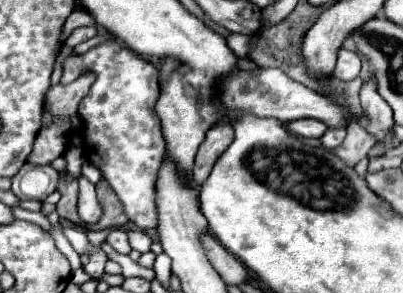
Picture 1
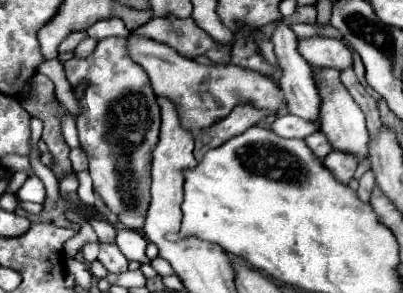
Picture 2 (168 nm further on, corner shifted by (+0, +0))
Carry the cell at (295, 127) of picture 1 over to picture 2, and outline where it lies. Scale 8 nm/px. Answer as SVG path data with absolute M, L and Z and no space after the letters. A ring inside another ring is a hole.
M282 114L272 124L272 132L276 132L282 138L306 138L314 134L316 130L318 126L314 122L298 118L294 114Z

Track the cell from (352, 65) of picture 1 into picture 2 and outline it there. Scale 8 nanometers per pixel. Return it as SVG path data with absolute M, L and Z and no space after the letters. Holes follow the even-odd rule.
M334 38L298 40L298 50L312 66L328 66L336 70L352 68L352 52L342 40Z

